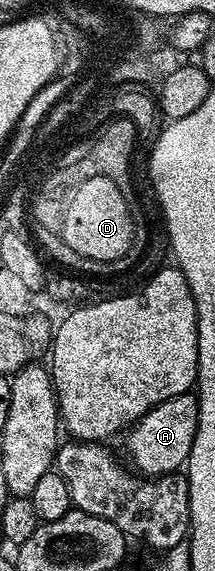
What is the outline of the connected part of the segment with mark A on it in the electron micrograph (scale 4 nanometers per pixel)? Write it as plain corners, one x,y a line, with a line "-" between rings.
192,391
159,402
159,406
143,414
143,418
139,418
124,437
125,448
133,459
132,467
145,478
180,473
189,463
191,446
195,446
198,426
199,402

